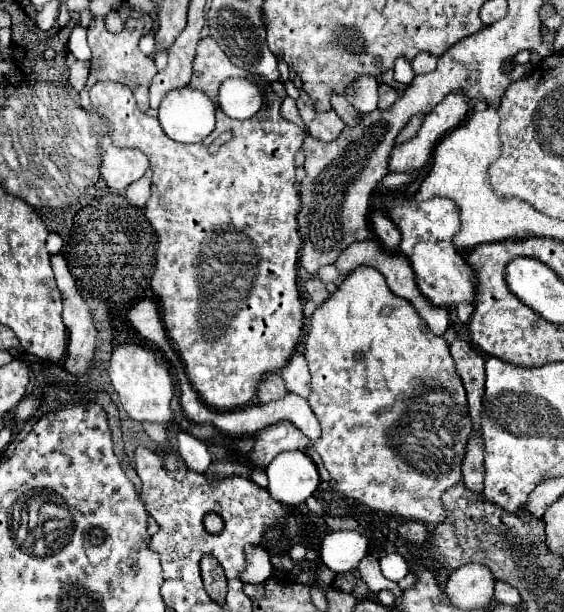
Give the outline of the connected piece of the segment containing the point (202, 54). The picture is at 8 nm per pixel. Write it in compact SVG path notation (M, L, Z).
M211 37L202 38L198 42L196 58L194 58L194 74L192 74L190 86L210 94L210 98L214 102L218 102L218 88L220 88L222 80L230 78L230 76L252 78L246 70L236 68Z

